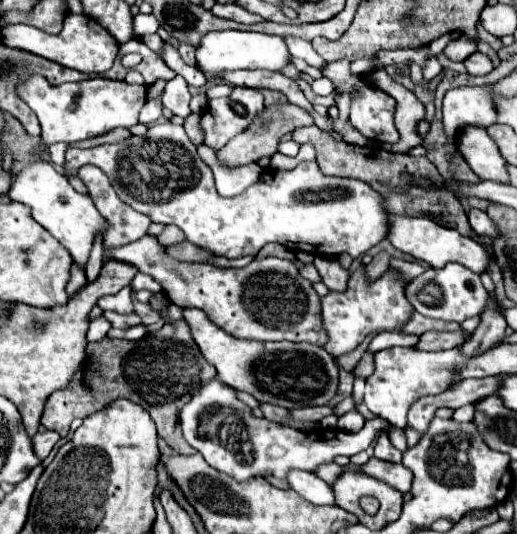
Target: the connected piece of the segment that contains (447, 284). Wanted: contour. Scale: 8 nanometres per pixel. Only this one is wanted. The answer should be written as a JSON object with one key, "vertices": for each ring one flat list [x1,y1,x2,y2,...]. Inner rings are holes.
{"vertices":[[446,264,444,268,428,268,424,274,414,278,406,286,406,298,416,312,428,318,438,318,446,322,464,322,472,316,482,314,488,302,488,292,480,282,480,276,472,270,466,270,460,264]]}

